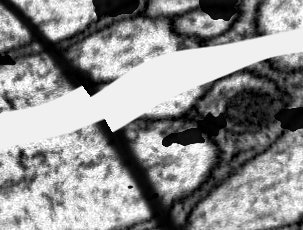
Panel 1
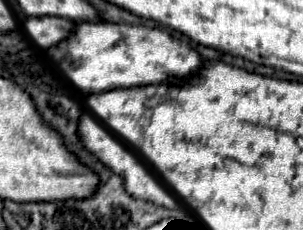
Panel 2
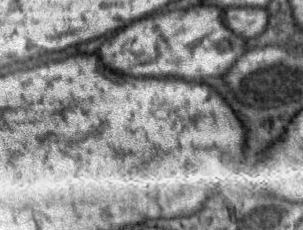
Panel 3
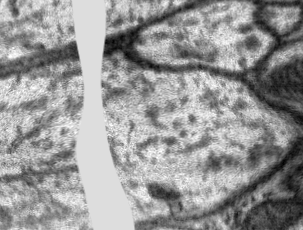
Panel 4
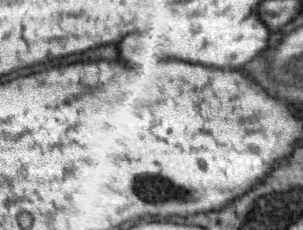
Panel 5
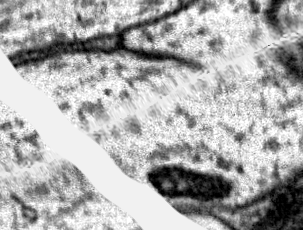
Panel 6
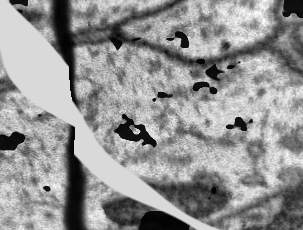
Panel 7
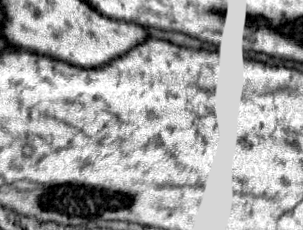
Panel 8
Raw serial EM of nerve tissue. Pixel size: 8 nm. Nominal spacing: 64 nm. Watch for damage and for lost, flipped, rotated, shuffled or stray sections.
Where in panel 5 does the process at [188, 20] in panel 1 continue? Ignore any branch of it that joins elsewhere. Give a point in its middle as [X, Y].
[276, 13]

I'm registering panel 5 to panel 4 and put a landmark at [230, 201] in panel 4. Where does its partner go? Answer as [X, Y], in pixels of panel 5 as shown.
[223, 195]

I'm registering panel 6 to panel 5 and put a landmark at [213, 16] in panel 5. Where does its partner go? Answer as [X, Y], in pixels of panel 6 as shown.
[210, 19]

